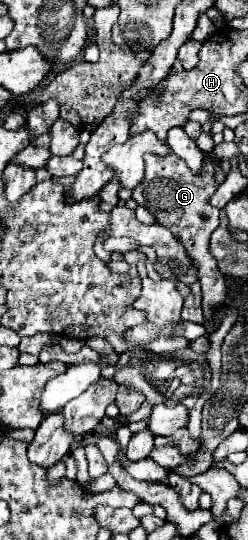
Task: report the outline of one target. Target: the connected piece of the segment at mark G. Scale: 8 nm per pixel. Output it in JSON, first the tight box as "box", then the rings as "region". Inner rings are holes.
{"box":[133,152,227,320],"region":[[[169,152],[165,156],[145,156],[145,176],[137,188],[133,188],[133,200],[139,206],[145,206],[157,224],[171,230],[177,240],[181,240],[185,252],[193,260],[193,266],[197,270],[197,278],[201,282],[201,294],[203,294],[203,312],[205,318],[211,320],[213,312],[221,306],[225,306],[225,294],[227,284],[225,276],[217,268],[217,260],[209,254],[209,236],[219,226],[219,210],[209,204],[209,198],[217,190],[215,180],[215,162],[211,160],[211,154],[203,154],[203,166],[199,174],[193,174],[193,170],[185,164],[183,158]]]}

